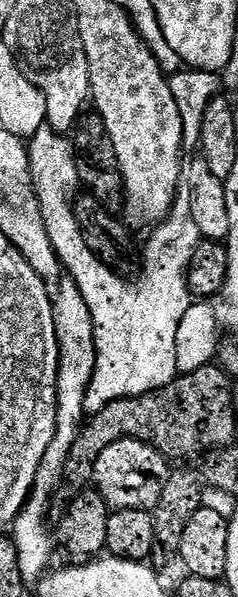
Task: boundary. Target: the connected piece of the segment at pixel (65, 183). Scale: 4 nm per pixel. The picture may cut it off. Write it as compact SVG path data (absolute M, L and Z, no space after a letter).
M46 126L37 131L35 135L28 137L27 147L33 191L41 209L45 228L49 232L49 237L53 239L53 249L57 251L57 257L61 259L64 271L77 283L77 288L83 294L93 319L97 369L91 386L87 390L86 413L92 414L103 410L111 402L128 396L142 396L144 392L153 392L157 388L167 387L179 375L175 358L175 334L179 334L179 322L183 322L183 314L187 314L191 303L189 283L185 275L188 274L191 258L203 239L199 226L195 226L195 218L191 214L191 198L187 194L178 195L169 215L152 229L153 237L145 244L145 264L143 260L139 275L136 277L138 280L134 284L128 284L125 281L128 279L124 275L114 272L106 266L102 257L91 251L85 241L84 231L71 215L71 202L78 199L82 183L79 157L70 137Z

